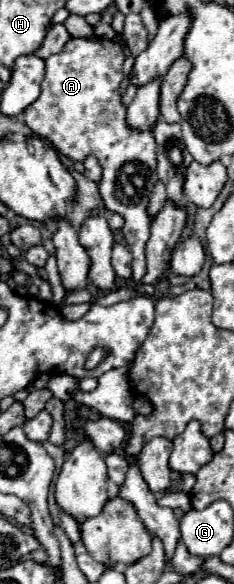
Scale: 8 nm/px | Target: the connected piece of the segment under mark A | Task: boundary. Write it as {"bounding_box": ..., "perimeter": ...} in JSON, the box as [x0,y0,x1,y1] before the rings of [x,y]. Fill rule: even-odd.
{"bounding_box":[24,37,158,283],"perimeter":[[[70,37],[64,49],[56,55],[46,59],[46,75],[42,81],[42,93],[36,103],[24,109],[24,123],[32,129],[34,135],[50,141],[58,153],[66,155],[72,161],[82,161],[86,155],[94,155],[102,165],[102,179],[98,183],[98,191],[102,203],[108,211],[118,213],[124,217],[124,239],[132,251],[132,279],[138,283],[146,273],[146,255],[144,247],[150,235],[150,215],[148,215],[148,199],[152,193],[154,183],[158,181],[156,175],[156,141],[152,131],[134,131],[126,125],[126,107],[122,105],[120,83],[122,83],[122,63],[126,55],[116,41],[100,39],[100,37]],[[132,163],[136,167],[134,173],[124,173],[124,165]]]}

